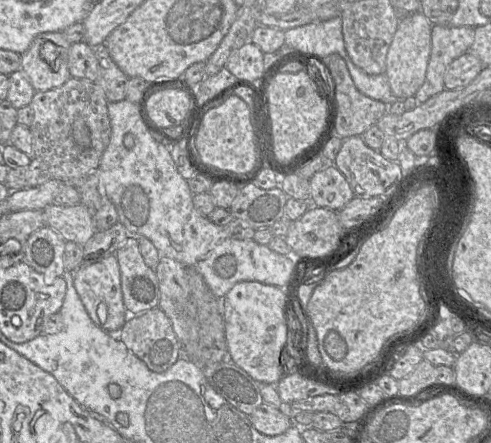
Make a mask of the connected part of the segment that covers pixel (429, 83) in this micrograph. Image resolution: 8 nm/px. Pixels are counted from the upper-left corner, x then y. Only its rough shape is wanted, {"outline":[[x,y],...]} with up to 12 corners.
{"outline":[[432,25],[417,106],[445,89],[449,65],[468,52],[473,27]]}

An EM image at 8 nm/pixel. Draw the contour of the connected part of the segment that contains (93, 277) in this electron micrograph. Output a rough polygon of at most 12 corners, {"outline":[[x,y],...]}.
{"outline":[[115,254],[73,284],[93,323],[118,334],[130,314]]}

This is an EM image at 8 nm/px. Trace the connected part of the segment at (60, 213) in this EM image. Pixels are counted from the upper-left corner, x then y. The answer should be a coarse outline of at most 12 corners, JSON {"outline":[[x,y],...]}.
{"outline":[[81,203],[50,204],[45,226],[83,247],[95,234],[93,214]]}

